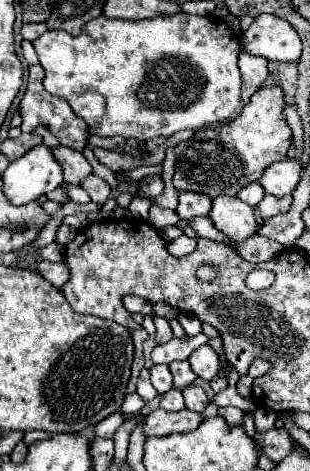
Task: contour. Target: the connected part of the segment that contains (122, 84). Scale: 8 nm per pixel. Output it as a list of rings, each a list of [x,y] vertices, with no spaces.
[[[98,16],[84,24],[78,36],[48,30],[34,40],[40,64],[46,70],[44,88],[64,98],[76,116],[88,122],[94,136],[122,136],[150,140],[172,136],[178,130],[202,130],[214,124],[232,122],[242,112],[238,36],[218,16],[156,16],[150,20],[120,20]]]

